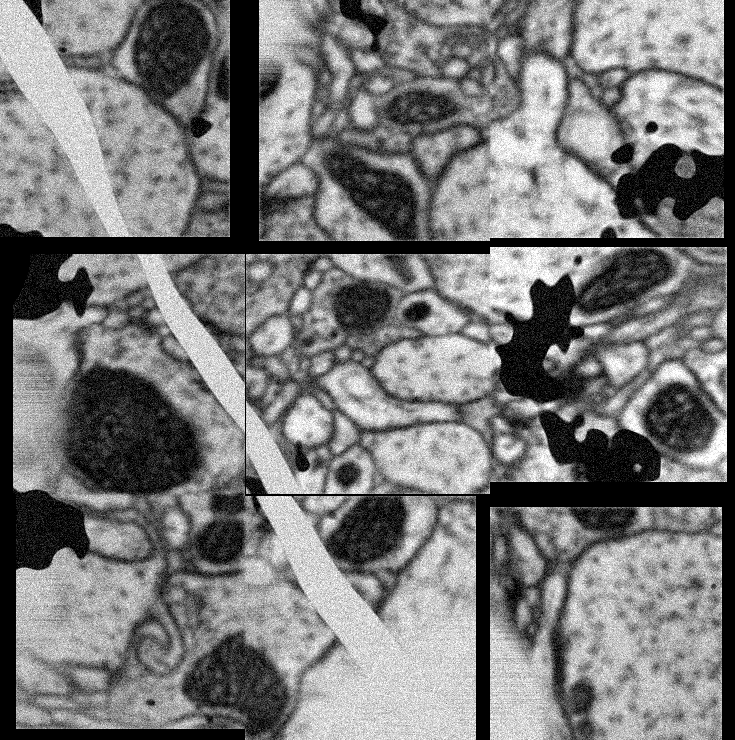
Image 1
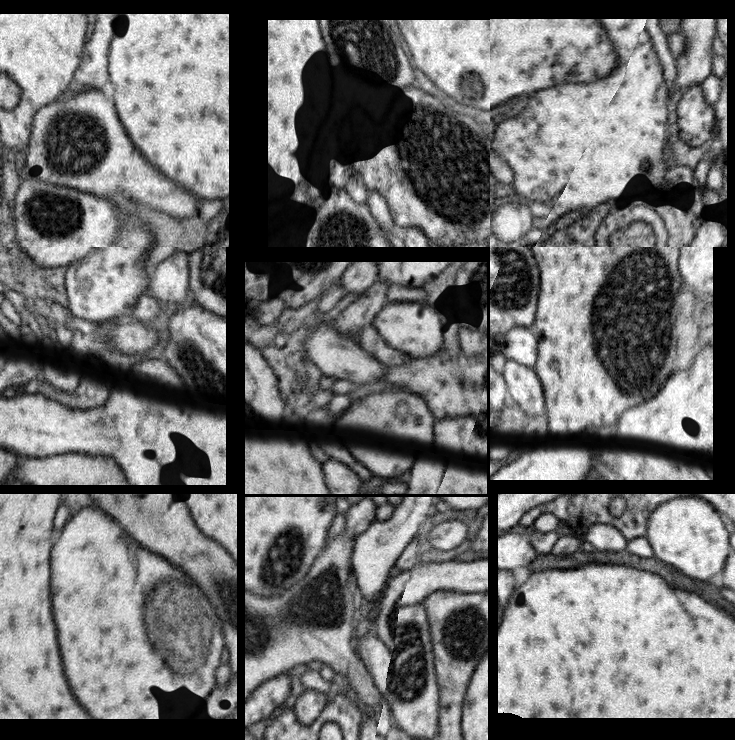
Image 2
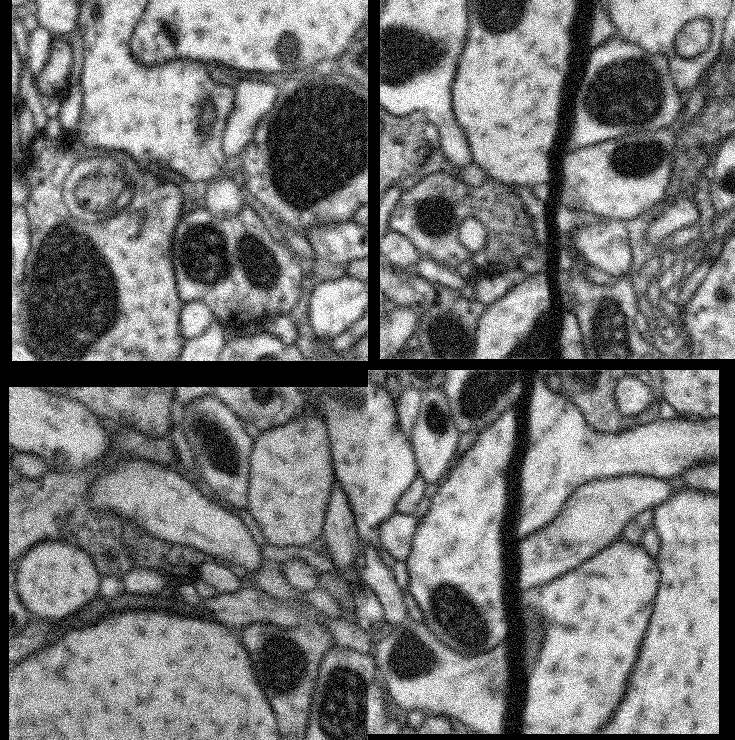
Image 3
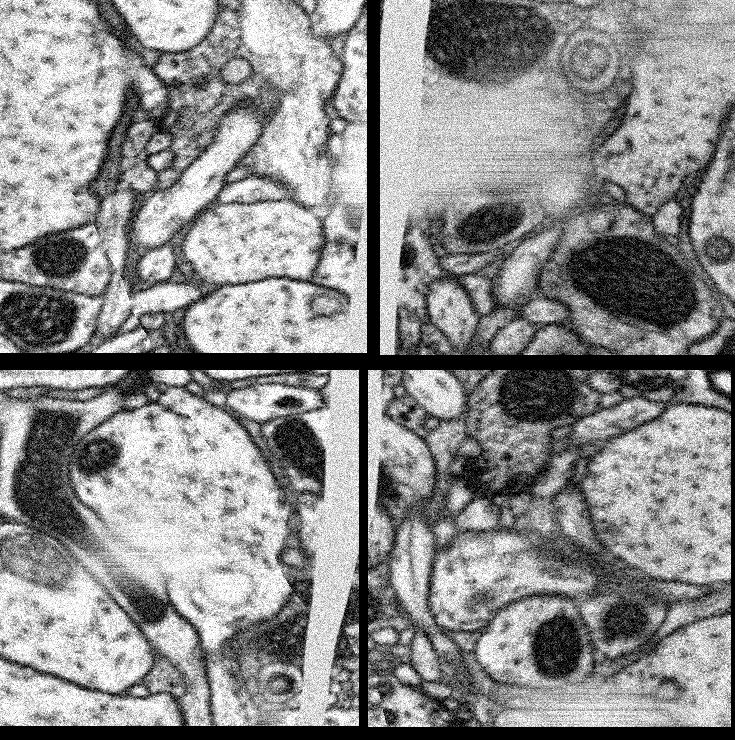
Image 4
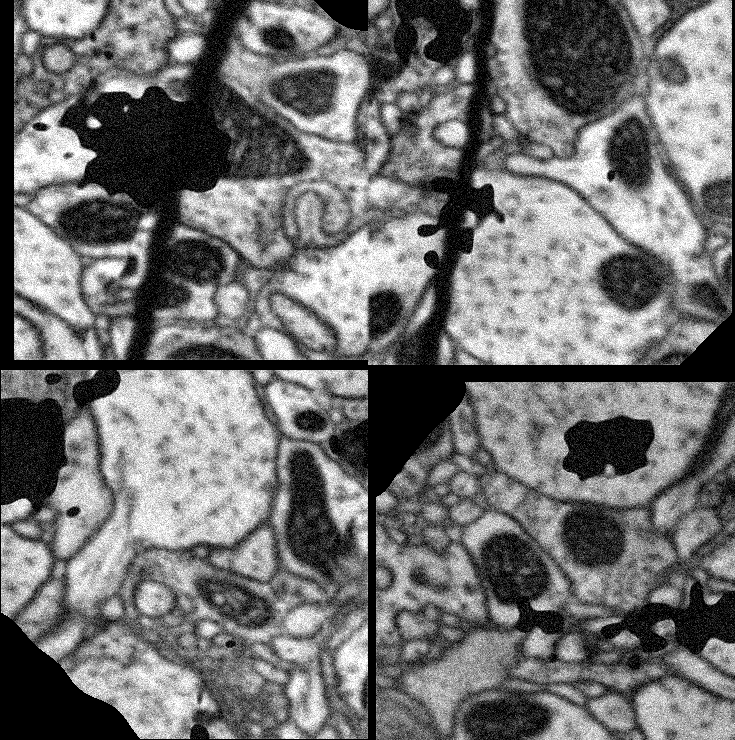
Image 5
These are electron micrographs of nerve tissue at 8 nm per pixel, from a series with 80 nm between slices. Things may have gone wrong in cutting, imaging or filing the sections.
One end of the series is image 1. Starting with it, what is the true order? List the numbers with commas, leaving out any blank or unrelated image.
1, 5, 3, 2, 4

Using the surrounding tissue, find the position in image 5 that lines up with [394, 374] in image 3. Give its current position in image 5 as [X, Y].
[368, 42]

